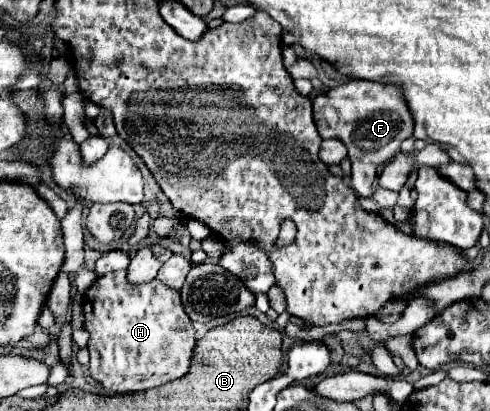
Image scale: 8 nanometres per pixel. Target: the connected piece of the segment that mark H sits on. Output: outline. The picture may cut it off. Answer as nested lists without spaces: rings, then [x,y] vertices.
[[[112,271],[94,281],[84,295],[84,329],[90,333],[90,375],[108,393],[132,393],[160,387],[188,373],[192,351],[196,347],[196,331],[186,315],[180,293],[168,289],[158,279],[142,285],[132,285],[126,279],[126,271]]]

